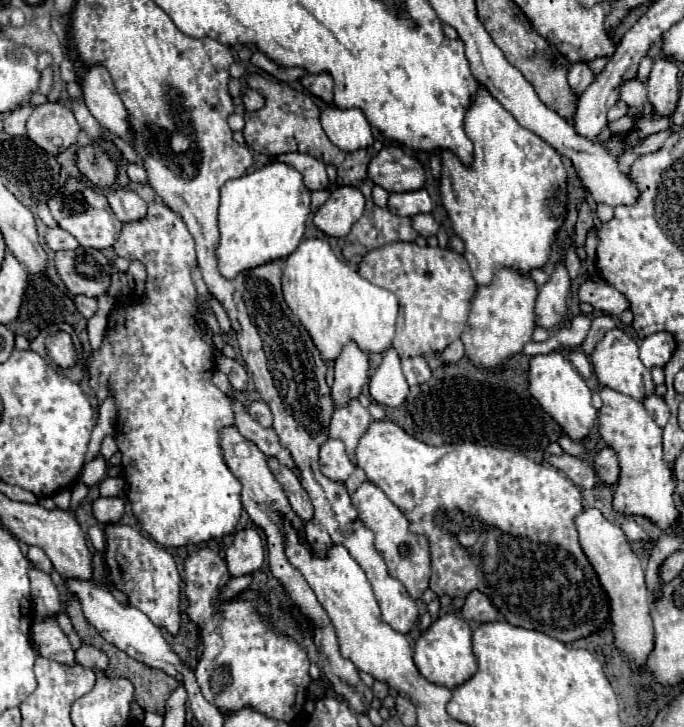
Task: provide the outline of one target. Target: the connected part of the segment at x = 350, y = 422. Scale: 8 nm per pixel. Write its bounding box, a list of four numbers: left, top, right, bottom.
[329,400,371,462]

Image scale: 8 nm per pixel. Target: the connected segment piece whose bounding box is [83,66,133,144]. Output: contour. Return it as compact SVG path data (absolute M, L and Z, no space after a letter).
M93 66L85 72L83 98L91 114L105 130L113 132L129 144L133 142L133 132L129 132L129 114L125 112L111 76L103 66Z

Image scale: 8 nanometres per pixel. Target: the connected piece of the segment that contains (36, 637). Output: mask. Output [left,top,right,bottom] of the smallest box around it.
[31,618,75,664]

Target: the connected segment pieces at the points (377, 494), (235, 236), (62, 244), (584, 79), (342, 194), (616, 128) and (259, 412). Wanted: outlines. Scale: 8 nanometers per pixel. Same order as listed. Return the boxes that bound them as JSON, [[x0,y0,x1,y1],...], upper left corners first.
[[351,482,431,600],[215,162,311,280],[45,228,79,250],[569,62,595,96],[313,186,365,236],[609,116,635,134],[249,400,273,428]]

